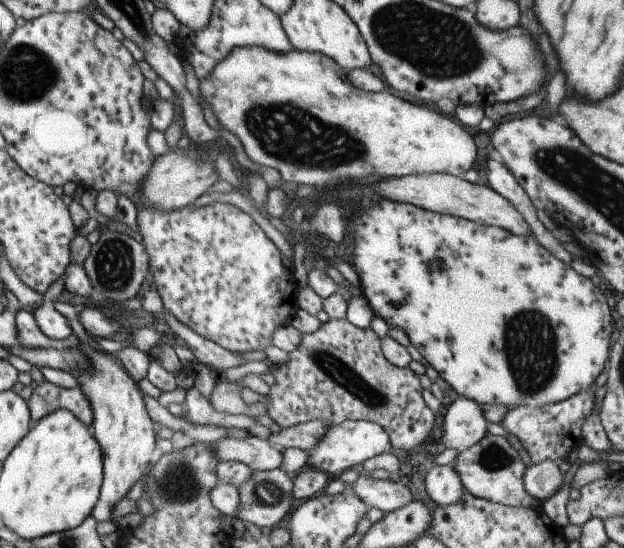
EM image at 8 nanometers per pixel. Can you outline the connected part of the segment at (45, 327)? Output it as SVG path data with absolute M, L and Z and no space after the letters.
M63 274L42 293L43 302L39 306L30 309L37 328L51 340L65 340L71 333L71 327L65 316L57 312L53 308L53 304L56 302L57 296L63 290L65 291L65 284L63 284Z

